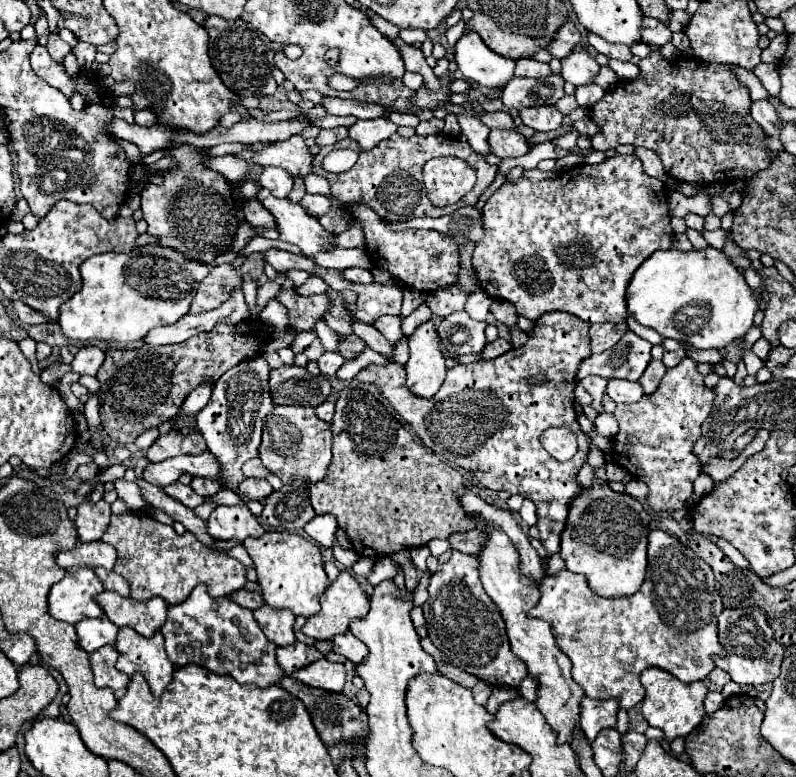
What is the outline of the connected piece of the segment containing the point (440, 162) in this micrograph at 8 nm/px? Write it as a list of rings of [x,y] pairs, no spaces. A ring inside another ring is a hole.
[[[432,158],[424,166],[424,184],[428,198],[434,206],[454,204],[454,178],[462,182],[462,160],[460,158]]]

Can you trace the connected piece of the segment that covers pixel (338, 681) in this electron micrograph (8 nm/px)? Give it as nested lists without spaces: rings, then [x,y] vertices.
[[[322,658],[296,670],[292,678],[306,686],[314,686],[330,692],[342,692],[346,682],[346,668],[344,664],[332,664],[326,658]]]

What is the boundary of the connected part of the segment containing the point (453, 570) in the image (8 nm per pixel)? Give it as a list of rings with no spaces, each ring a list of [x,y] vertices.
[[[458,550],[444,552],[440,556],[438,572],[430,578],[428,592],[430,598],[422,608],[432,644],[460,670],[470,672],[492,686],[518,688],[528,676],[528,670],[524,662],[510,650],[504,620],[478,578],[476,556],[462,554]]]

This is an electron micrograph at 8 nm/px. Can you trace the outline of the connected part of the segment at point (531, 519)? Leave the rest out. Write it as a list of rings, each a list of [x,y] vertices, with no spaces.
[[[524,500],[522,510],[520,510],[520,516],[522,516],[522,520],[524,520],[528,526],[534,526],[534,524],[536,524],[536,506],[534,506],[532,500]]]

